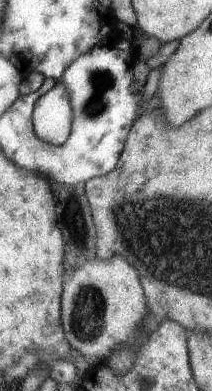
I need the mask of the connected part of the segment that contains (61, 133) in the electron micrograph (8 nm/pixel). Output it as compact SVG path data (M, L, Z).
M58 82L37 98L31 116L33 132L49 145L61 145L68 138L71 116L69 96Z

